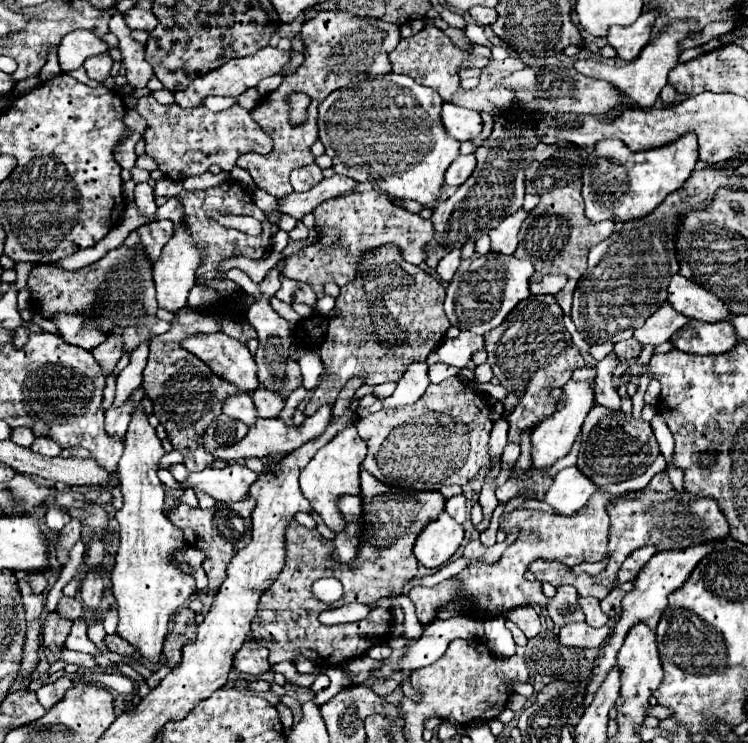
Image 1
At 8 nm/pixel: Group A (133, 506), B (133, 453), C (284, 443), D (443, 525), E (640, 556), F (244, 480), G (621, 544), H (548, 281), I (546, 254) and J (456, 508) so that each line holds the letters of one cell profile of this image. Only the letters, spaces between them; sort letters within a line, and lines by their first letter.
A B
C
D
E
F
G
H
I
J

